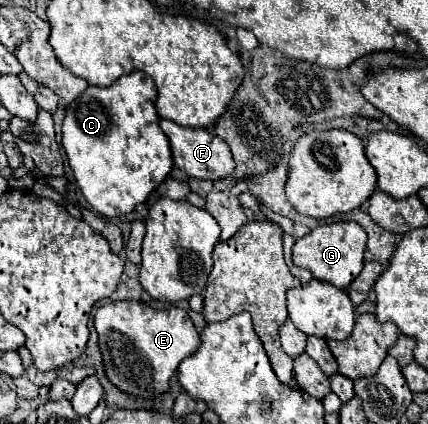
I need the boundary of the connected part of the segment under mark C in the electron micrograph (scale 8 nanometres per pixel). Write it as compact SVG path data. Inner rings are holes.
M134 71L122 75L110 87L90 85L78 99L74 99L66 107L66 119L62 125L62 145L66 149L70 167L74 171L76 183L86 197L86 201L104 217L118 217L130 213L138 203L144 203L148 195L164 183L174 161L168 137L160 131L160 117L156 111L156 85L154 81L142 73Z

